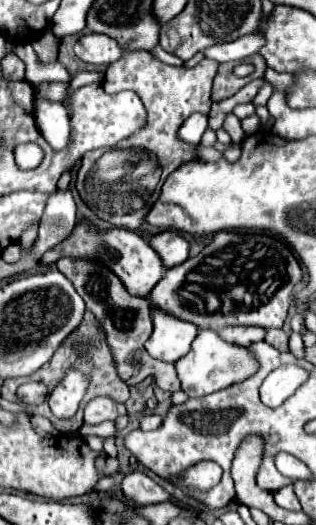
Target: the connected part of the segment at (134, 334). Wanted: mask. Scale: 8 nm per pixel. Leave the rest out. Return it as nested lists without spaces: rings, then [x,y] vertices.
[[[61,257],[57,261],[57,269],[71,279],[75,291],[85,299],[87,309],[91,309],[97,315],[97,321],[105,329],[107,343],[109,343],[109,347],[113,347],[117,373],[121,375],[121,379],[127,385],[137,385],[145,378],[151,377],[155,384],[164,391],[173,393],[181,389],[174,364],[152,358],[147,355],[147,351],[143,347],[153,331],[151,305],[145,297],[131,295],[125,289],[125,285],[121,283],[121,279],[109,267],[105,267],[103,263],[97,263],[93,259]]]

